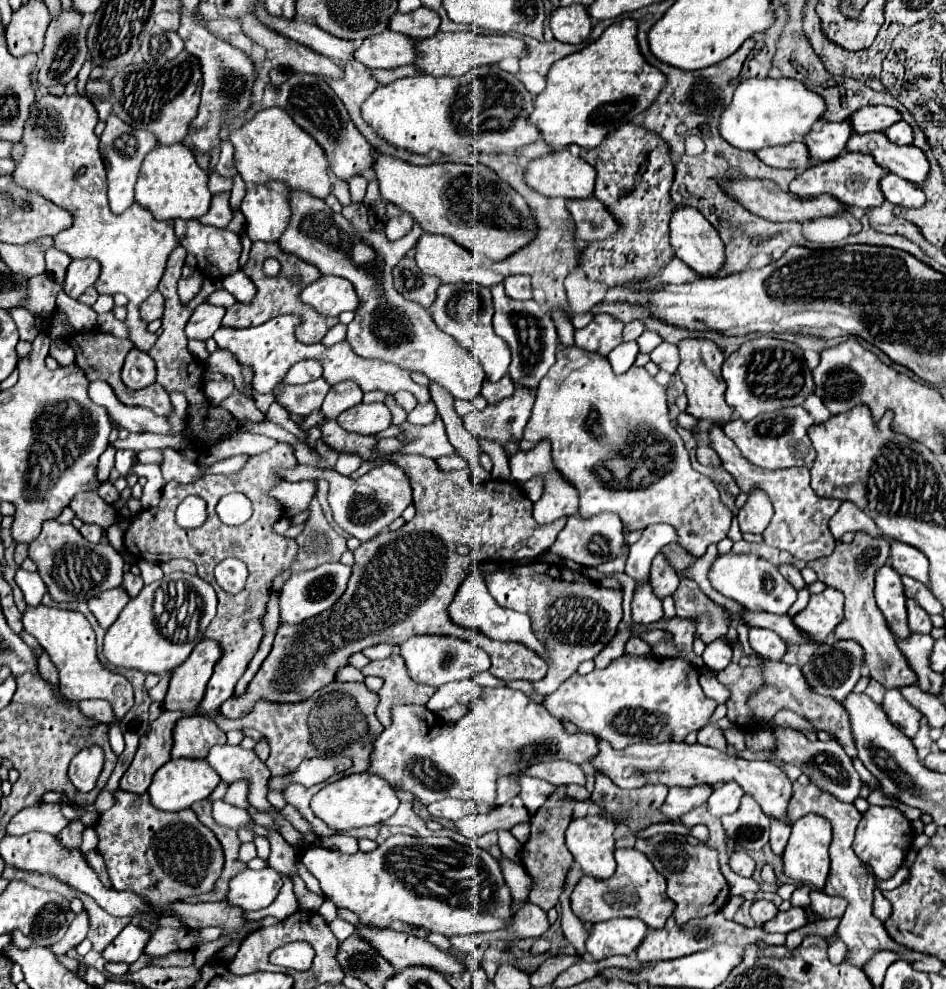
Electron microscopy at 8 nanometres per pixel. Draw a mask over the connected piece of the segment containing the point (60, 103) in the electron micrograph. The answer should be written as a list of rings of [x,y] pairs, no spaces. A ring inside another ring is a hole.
[[[40,95],[30,109],[28,123],[24,125],[22,139],[18,141],[24,145],[24,155],[16,161],[12,177],[18,185],[40,193],[56,205],[66,205],[66,209],[72,211],[74,223],[54,237],[54,247],[68,253],[72,259],[92,257],[100,261],[102,273],[94,283],[96,291],[102,295],[124,293],[128,297],[128,339],[134,343],[134,347],[148,351],[158,336],[148,331],[148,323],[140,317],[138,309],[140,303],[144,303],[148,295],[156,291],[166,267],[166,259],[178,245],[174,237],[174,221],[156,221],[148,209],[136,203],[120,215],[114,215],[108,209],[106,165],[98,151],[100,139],[94,135],[96,123],[96,107],[84,95]],[[80,167],[86,167],[86,173],[74,179],[74,173]]]

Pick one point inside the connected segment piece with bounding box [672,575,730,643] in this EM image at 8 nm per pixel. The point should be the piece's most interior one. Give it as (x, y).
(713, 620)

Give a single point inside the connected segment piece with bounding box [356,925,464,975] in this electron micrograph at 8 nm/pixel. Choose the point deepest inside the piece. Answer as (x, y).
(400, 949)

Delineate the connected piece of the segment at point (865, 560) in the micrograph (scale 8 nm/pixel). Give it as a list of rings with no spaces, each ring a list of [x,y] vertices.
[[[856,533],[852,543],[838,541],[834,551],[820,561],[810,561],[808,565],[818,573],[818,579],[824,581],[828,587],[836,587],[846,595],[844,619],[834,629],[834,639],[854,639],[862,645],[866,665],[870,669],[870,677],[882,683],[886,689],[916,685],[918,677],[908,665],[906,657],[898,649],[884,615],[880,613],[874,601],[874,573],[888,561],[890,555],[890,541],[880,537],[872,537],[868,533]]]

